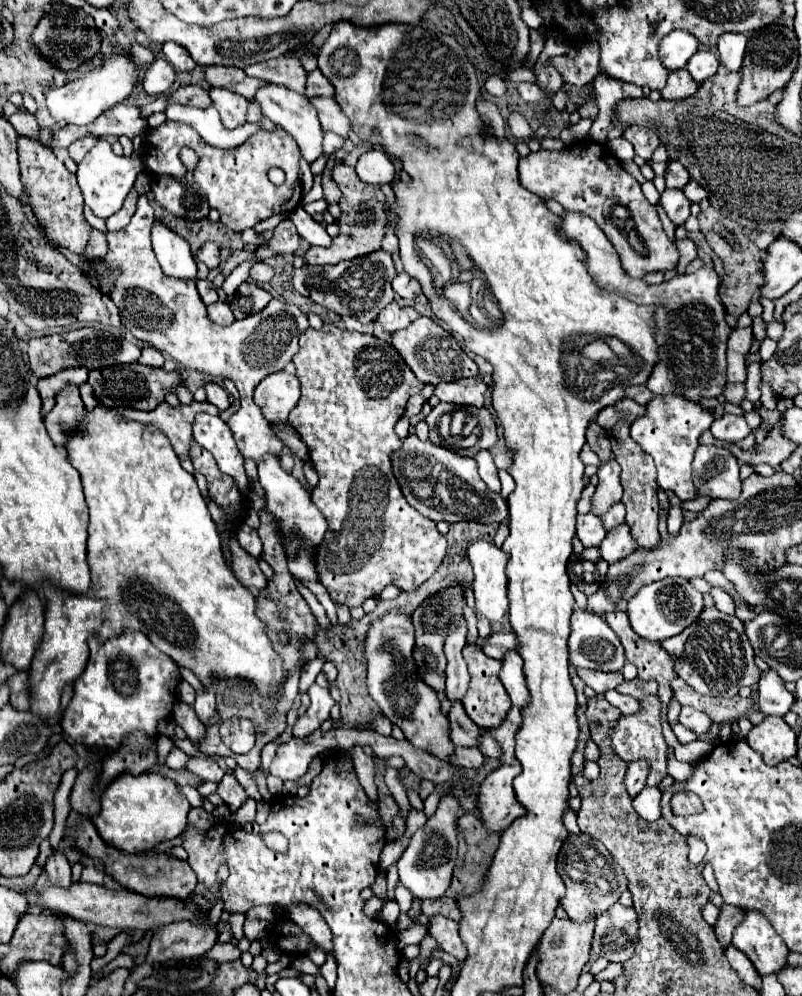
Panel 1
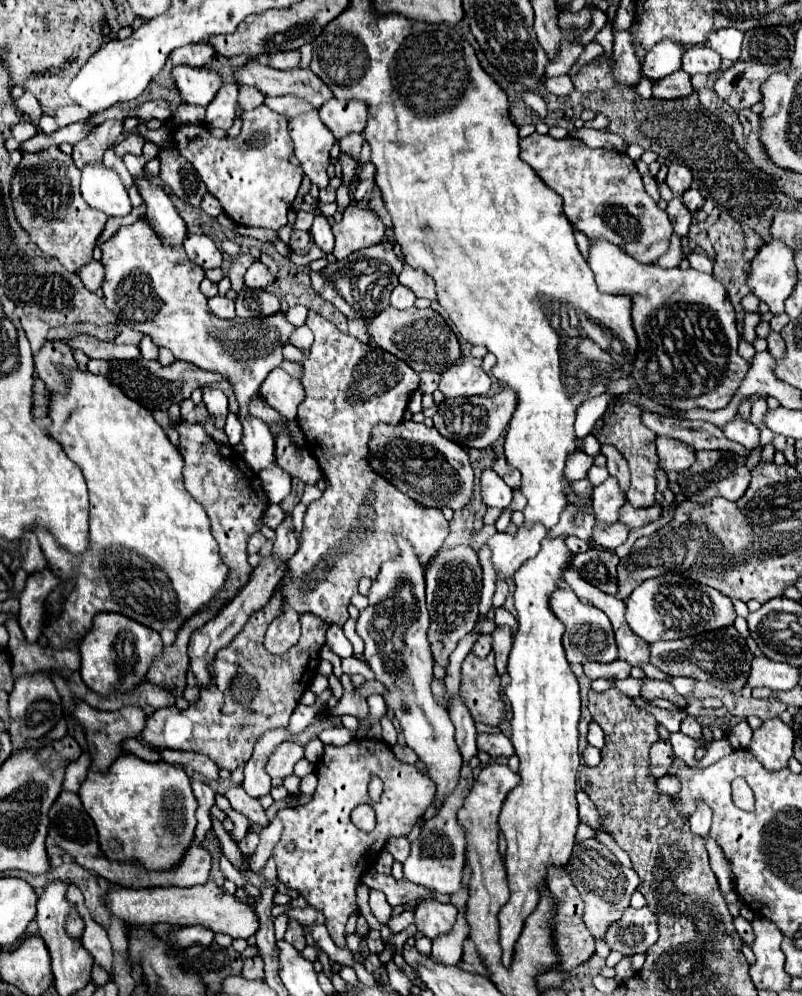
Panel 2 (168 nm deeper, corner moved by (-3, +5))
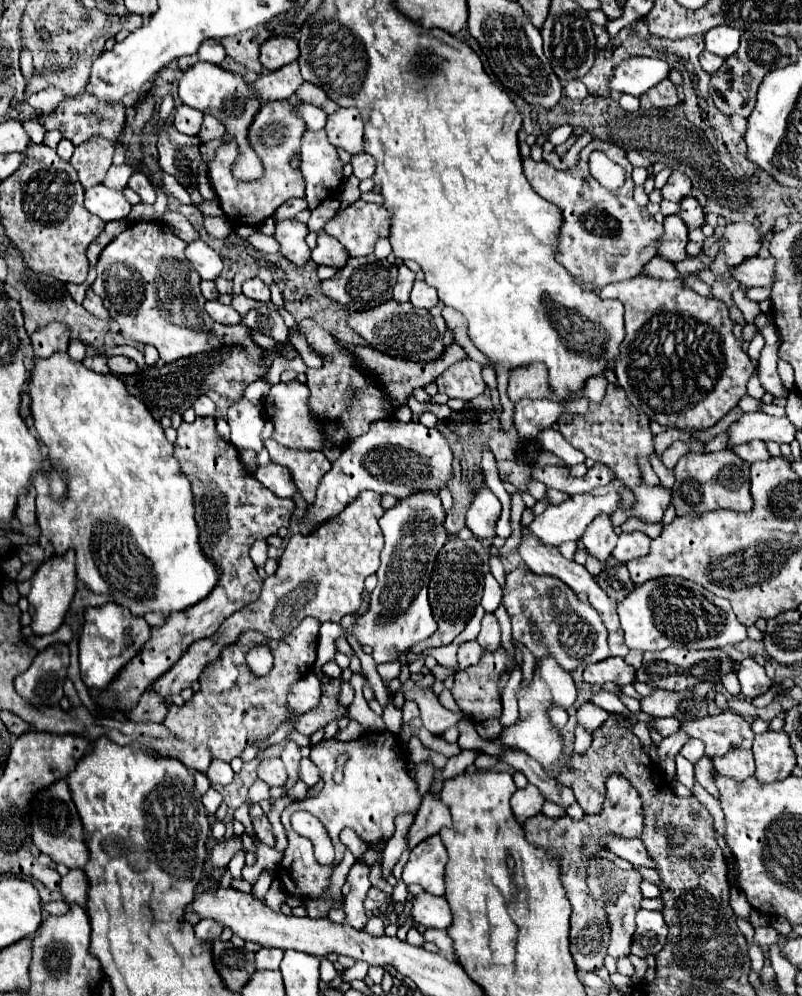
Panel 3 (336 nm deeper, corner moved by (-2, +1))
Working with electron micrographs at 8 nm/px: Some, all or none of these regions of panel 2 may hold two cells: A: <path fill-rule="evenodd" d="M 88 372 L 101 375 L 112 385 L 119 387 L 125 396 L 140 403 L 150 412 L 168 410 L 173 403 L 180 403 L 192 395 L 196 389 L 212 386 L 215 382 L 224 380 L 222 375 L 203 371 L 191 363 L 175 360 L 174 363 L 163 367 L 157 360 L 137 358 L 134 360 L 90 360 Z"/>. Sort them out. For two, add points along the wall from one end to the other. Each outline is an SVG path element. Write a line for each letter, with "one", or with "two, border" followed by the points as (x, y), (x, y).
A: one

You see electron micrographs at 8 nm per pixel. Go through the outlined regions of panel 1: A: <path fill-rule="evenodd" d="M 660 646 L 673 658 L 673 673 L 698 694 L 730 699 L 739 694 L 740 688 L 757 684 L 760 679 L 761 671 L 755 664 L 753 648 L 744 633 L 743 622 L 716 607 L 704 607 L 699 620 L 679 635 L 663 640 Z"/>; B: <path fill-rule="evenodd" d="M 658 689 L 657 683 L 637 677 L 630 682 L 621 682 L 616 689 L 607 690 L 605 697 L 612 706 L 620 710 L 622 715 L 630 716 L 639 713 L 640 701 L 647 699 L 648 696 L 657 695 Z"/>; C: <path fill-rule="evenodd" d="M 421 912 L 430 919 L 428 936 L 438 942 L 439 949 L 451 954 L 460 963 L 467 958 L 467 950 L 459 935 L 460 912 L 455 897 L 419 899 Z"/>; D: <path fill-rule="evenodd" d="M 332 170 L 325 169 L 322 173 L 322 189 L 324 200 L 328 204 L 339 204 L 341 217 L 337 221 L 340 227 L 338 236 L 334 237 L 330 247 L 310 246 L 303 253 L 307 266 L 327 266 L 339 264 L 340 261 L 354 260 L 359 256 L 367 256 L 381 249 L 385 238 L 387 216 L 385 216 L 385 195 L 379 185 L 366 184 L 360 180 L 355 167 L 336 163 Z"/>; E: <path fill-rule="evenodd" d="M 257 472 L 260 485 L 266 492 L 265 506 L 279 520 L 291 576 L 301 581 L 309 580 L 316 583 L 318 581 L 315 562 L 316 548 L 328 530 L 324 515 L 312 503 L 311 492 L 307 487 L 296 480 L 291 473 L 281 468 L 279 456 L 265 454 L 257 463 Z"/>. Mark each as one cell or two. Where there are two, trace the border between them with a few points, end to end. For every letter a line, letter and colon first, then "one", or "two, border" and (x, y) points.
A: one
B: two, border (615, 689), (622, 694), (631, 695), (639, 701)
C: two, border (429, 917), (440, 914), (458, 922)
D: two, border (331, 170), (332, 180), (340, 190), (340, 197), (337, 203)
E: one

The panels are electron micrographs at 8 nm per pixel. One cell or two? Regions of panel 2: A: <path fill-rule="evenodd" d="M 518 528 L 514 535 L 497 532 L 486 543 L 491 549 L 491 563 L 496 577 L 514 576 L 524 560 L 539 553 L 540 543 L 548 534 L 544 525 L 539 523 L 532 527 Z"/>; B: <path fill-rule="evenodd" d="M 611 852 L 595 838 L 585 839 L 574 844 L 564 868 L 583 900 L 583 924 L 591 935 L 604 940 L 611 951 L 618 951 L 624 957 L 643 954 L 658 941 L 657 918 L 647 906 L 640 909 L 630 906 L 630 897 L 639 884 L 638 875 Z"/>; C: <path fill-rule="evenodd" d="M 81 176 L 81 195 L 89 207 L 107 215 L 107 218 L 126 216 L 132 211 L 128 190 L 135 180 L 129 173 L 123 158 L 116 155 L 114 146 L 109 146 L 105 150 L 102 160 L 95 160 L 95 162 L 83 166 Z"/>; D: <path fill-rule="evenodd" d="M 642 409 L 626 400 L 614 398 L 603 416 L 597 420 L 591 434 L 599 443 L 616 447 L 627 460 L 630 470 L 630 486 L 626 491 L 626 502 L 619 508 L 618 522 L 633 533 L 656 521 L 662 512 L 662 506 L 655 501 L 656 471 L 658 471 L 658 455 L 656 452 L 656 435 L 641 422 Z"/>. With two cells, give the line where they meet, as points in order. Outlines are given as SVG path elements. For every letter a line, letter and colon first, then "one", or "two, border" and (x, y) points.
A: one
B: two, border (629, 905), (607, 927), (603, 935), (604, 939)
C: two, border (102, 160), (117, 173), (128, 189)
D: two, border (626, 502), (637, 508), (646, 508), (656, 502)

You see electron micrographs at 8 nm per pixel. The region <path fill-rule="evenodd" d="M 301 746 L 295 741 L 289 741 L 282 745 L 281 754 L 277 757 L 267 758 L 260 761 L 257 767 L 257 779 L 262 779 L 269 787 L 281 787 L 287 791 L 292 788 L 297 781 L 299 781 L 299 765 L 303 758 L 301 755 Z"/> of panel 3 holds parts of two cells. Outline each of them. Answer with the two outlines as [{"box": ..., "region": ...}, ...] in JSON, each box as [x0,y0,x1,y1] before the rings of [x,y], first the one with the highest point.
[{"box":[279,741,303,791],"region":[[[289,741],[282,745],[281,754],[279,755],[282,759],[284,766],[286,766],[288,780],[287,783],[283,785],[283,789],[287,791],[292,788],[297,781],[299,781],[299,765],[303,758],[301,755],[301,746],[295,741]]]},{"box":[257,756,287,787],"region":[[[275,756],[260,761],[257,767],[257,779],[262,779],[269,787],[281,787],[287,783],[287,769],[282,759]]]}]

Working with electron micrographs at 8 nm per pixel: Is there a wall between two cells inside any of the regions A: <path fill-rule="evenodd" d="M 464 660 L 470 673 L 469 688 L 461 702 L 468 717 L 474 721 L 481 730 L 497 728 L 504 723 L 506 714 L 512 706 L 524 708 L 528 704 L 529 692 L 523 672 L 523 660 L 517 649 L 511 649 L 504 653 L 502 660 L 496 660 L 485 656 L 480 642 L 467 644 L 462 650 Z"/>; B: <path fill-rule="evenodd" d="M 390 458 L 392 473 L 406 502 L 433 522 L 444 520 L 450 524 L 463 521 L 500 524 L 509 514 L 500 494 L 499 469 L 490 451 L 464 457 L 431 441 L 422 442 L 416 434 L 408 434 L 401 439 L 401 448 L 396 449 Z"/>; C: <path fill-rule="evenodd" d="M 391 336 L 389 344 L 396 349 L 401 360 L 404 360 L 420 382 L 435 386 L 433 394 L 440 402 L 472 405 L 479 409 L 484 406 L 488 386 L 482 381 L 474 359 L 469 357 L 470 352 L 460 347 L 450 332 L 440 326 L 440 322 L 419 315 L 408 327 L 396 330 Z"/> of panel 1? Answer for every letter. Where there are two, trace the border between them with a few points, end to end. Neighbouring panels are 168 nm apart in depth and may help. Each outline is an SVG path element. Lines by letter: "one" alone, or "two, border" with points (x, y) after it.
A: two, border (501, 661), (498, 672), (499, 682), (507, 693), (512, 705)
B: two, border (474, 457), (479, 477), (490, 489), (499, 493)
C: two, border (479, 375), (462, 377), (452, 381), (441, 381), (435, 387)

